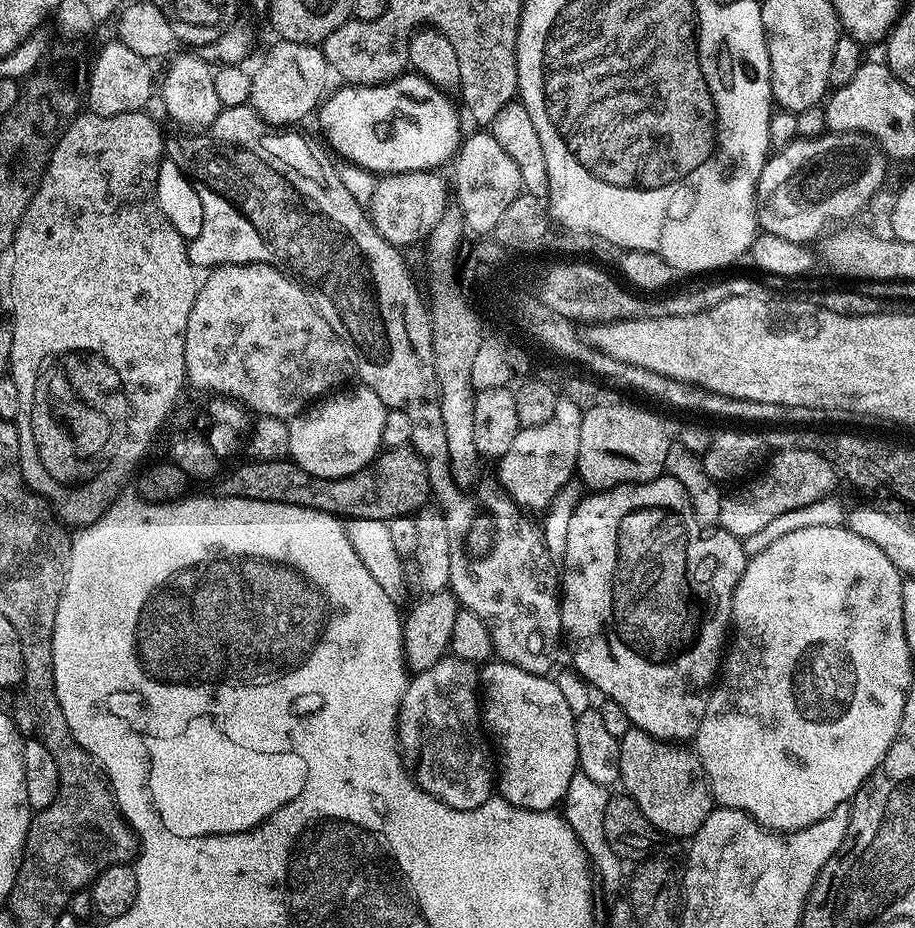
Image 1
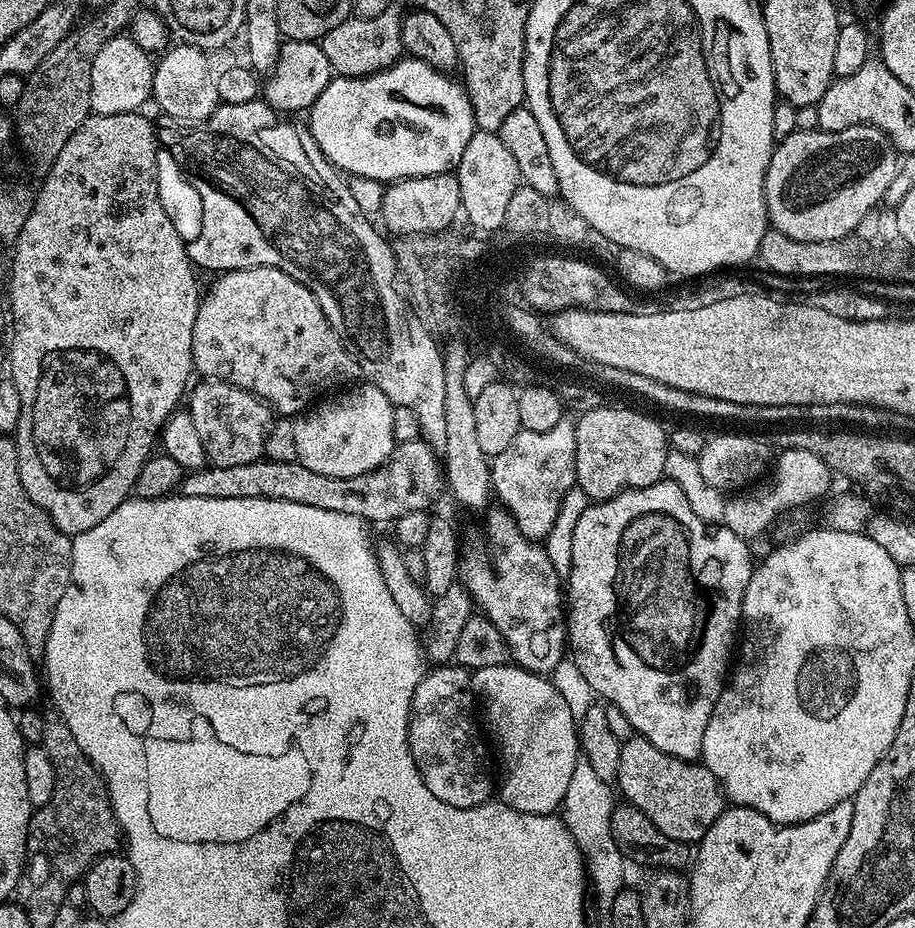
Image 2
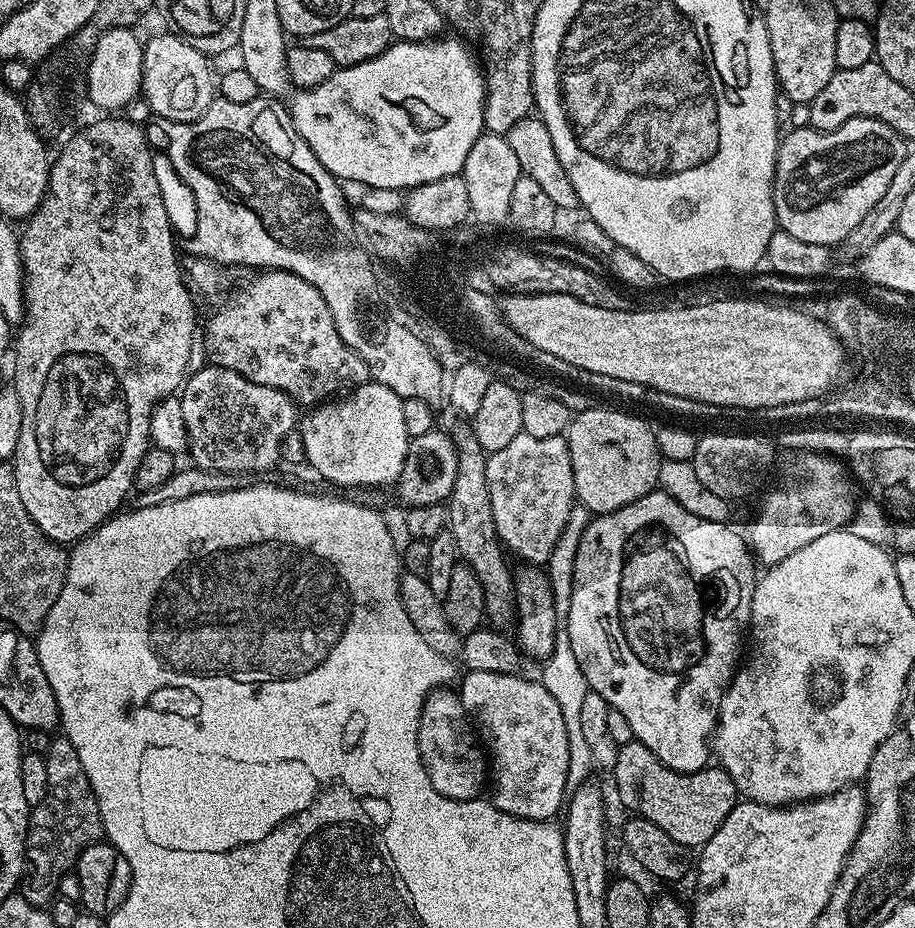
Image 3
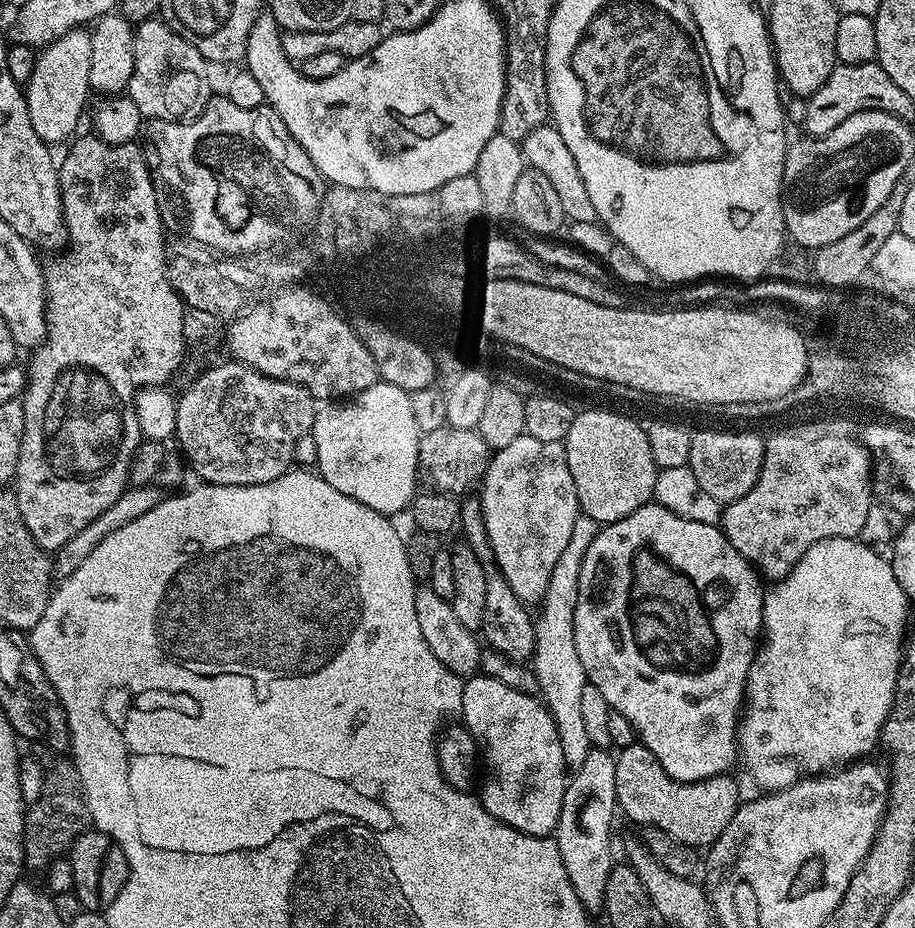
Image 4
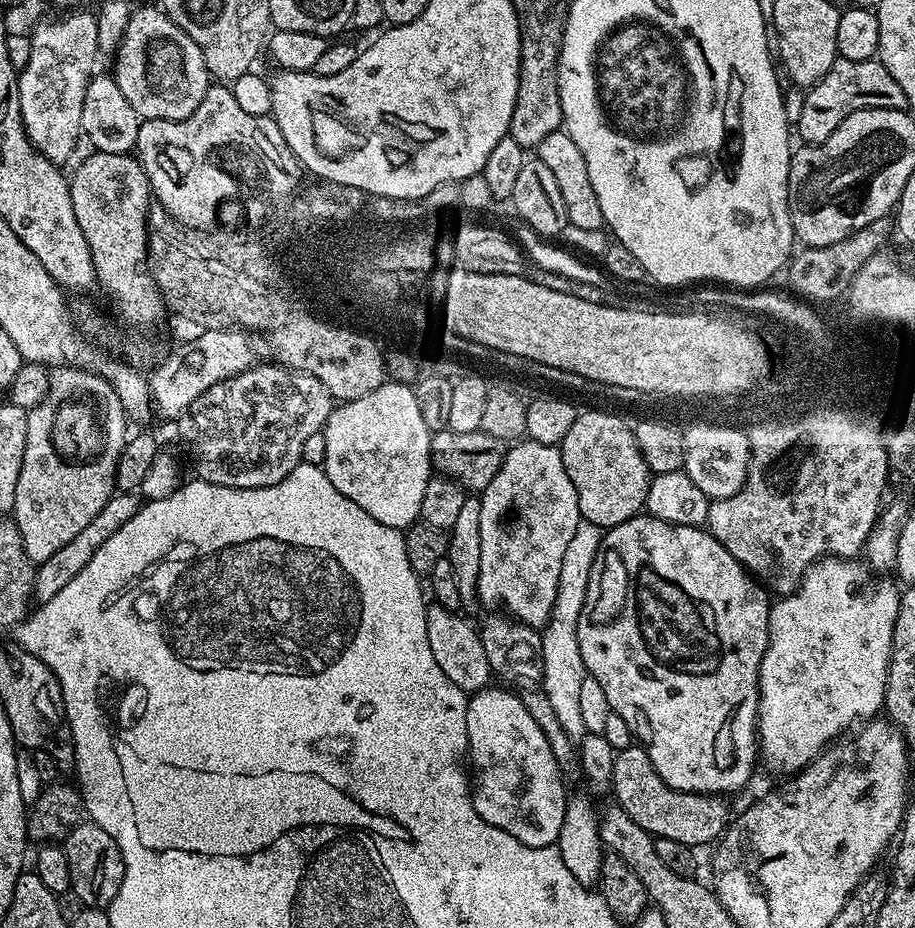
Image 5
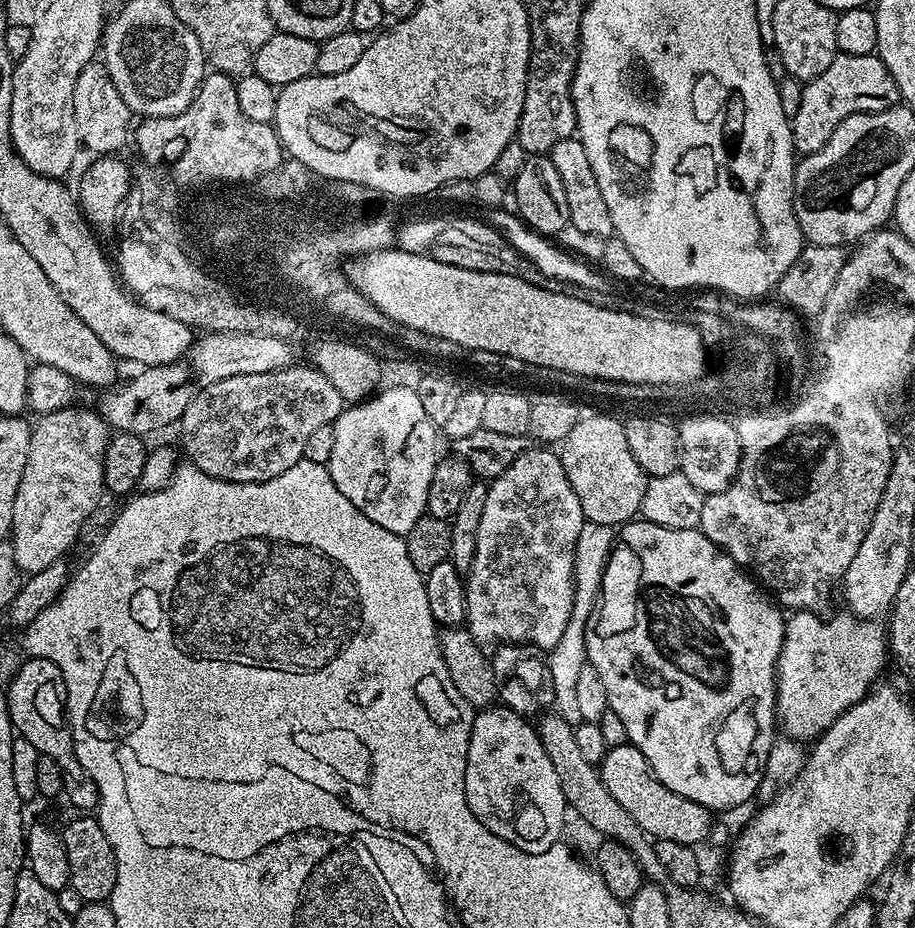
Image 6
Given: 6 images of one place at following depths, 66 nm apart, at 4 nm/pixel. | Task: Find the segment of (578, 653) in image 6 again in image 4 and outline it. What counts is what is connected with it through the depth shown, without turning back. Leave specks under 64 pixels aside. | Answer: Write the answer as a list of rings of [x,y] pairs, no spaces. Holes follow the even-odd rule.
[[[581,514],[574,522],[570,542],[562,550],[554,574],[550,574],[550,586],[539,605],[536,625],[536,651],[532,653],[530,667],[537,676],[539,695],[548,707],[548,713],[554,718],[558,730],[558,742],[562,742],[565,769],[574,770],[582,766],[586,754],[590,754],[592,743],[586,734],[582,719],[582,690],[587,686],[586,670],[582,670],[582,661],[578,659],[578,650],[574,650],[574,610],[578,606],[578,574],[582,574],[582,558],[594,542],[598,525],[594,518]]]

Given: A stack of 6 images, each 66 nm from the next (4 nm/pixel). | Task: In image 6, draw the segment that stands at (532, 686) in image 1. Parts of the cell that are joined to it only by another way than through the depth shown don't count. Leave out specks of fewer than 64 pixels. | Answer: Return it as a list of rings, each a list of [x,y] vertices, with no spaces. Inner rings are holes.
[[[489,706],[473,715],[470,746],[466,754],[464,793],[474,818],[478,818],[478,822],[482,822],[486,830],[518,846],[518,850],[526,850],[526,854],[542,854],[561,839],[560,831],[564,828],[564,812],[566,813],[562,782],[558,782],[558,773],[546,755],[533,721],[519,716],[514,710],[503,706]]]

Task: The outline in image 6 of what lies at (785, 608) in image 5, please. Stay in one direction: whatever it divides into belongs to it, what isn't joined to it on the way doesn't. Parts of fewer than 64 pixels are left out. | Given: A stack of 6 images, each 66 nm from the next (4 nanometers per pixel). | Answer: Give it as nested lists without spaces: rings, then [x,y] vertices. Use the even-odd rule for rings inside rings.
[[[793,611],[787,617],[784,625],[784,641],[782,642],[782,650],[778,654],[778,662],[776,663],[776,715],[778,717],[779,727],[782,729],[783,735],[789,740],[799,740],[801,742],[815,741],[821,734],[826,731],[832,723],[836,721],[846,710],[850,710],[850,706],[854,706],[868,695],[870,689],[881,679],[880,671],[884,668],[884,656],[886,660],[886,632],[883,627],[880,628],[879,623],[869,622],[867,619],[853,616],[851,614],[843,614],[844,616],[836,616],[833,620],[824,620],[823,615],[814,612],[798,612]]]

